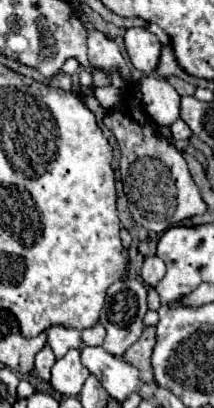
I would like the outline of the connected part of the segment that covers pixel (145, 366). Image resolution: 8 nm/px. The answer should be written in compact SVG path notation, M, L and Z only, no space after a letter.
M146 327L142 337L132 347L128 347L128 351L124 353L124 359L140 371L140 379L144 383L154 381L152 363L150 363L150 355L152 355L154 345L156 345L156 327Z

